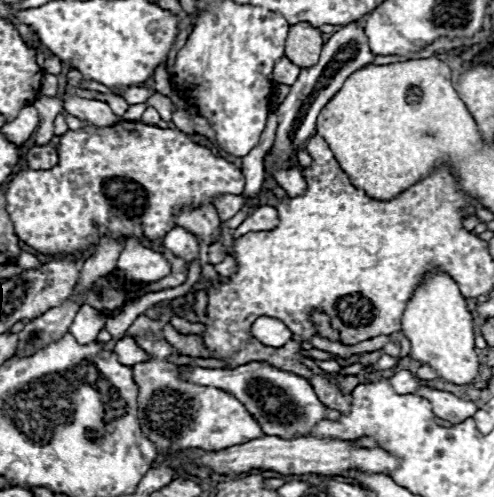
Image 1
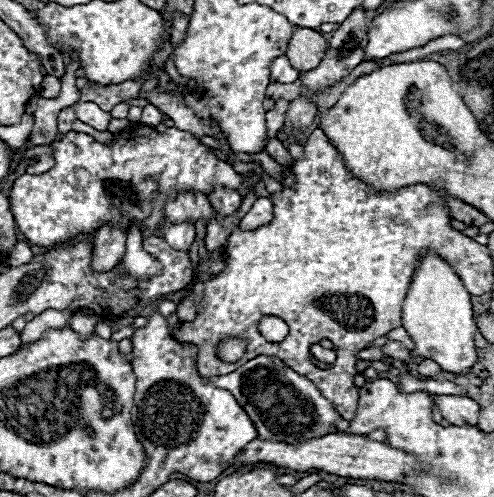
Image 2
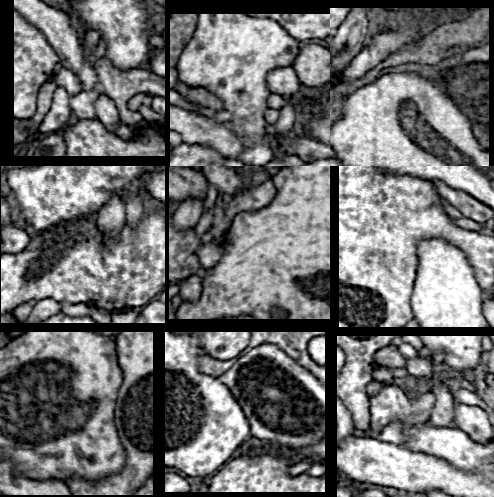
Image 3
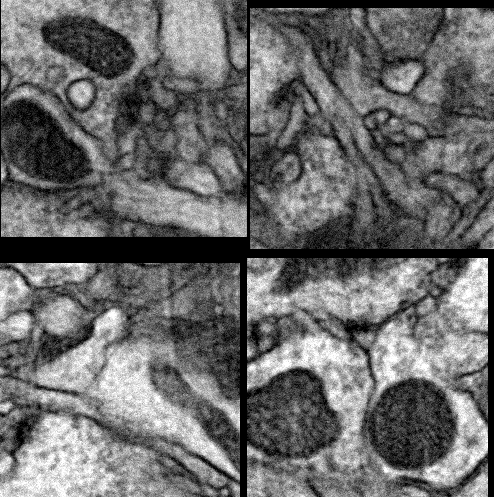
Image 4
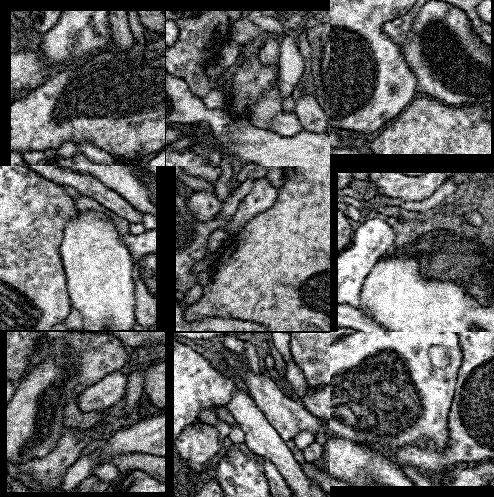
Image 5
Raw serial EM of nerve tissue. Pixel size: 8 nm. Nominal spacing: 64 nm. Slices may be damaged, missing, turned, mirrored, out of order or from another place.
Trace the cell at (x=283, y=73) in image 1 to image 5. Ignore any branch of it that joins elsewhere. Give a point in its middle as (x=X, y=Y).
(x=101, y=396)

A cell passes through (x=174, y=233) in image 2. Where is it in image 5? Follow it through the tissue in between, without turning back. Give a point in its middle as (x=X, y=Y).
(x=204, y=205)

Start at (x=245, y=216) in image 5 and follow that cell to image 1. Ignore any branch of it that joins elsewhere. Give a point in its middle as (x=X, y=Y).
(x=266, y=219)

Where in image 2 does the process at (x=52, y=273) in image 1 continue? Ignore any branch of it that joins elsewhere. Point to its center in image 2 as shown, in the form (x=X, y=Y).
(x=62, y=280)

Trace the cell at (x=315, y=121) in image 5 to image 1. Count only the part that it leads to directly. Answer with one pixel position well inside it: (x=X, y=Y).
(x=445, y=405)

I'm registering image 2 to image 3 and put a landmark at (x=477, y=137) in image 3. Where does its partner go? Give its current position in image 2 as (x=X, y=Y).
(x=482, y=129)

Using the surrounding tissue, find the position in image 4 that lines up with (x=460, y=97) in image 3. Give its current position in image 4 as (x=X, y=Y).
(x=211, y=351)

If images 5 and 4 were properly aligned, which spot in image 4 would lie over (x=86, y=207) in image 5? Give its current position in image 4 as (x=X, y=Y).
(x=171, y=470)

